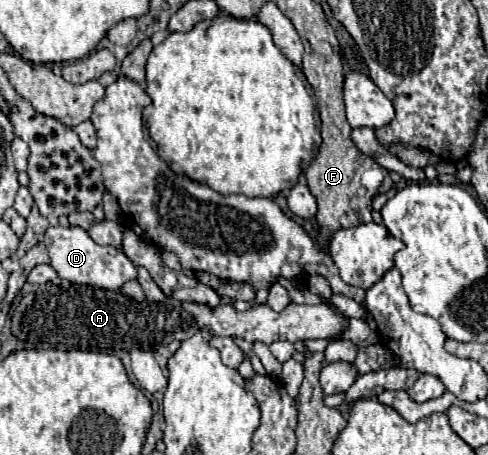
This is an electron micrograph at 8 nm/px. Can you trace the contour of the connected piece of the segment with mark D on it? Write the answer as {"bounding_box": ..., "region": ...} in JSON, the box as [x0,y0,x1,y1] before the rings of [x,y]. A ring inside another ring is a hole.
{"bounding_box":[44,226,136,292],"region":[[[50,226],[44,234],[44,244],[50,254],[50,266],[58,272],[60,278],[66,278],[74,284],[118,292],[124,282],[136,280],[136,266],[122,250],[114,246],[98,246],[80,226]]]}

